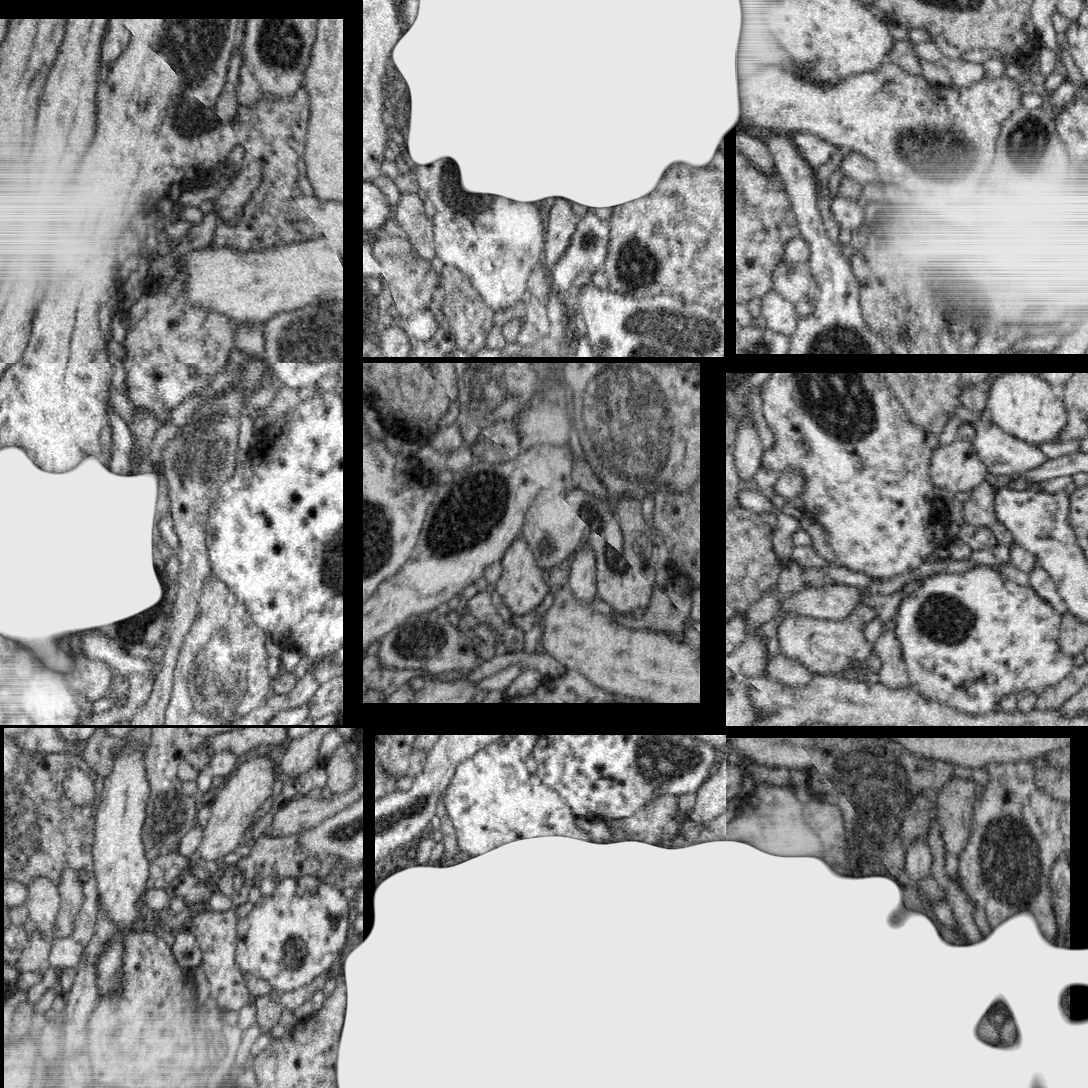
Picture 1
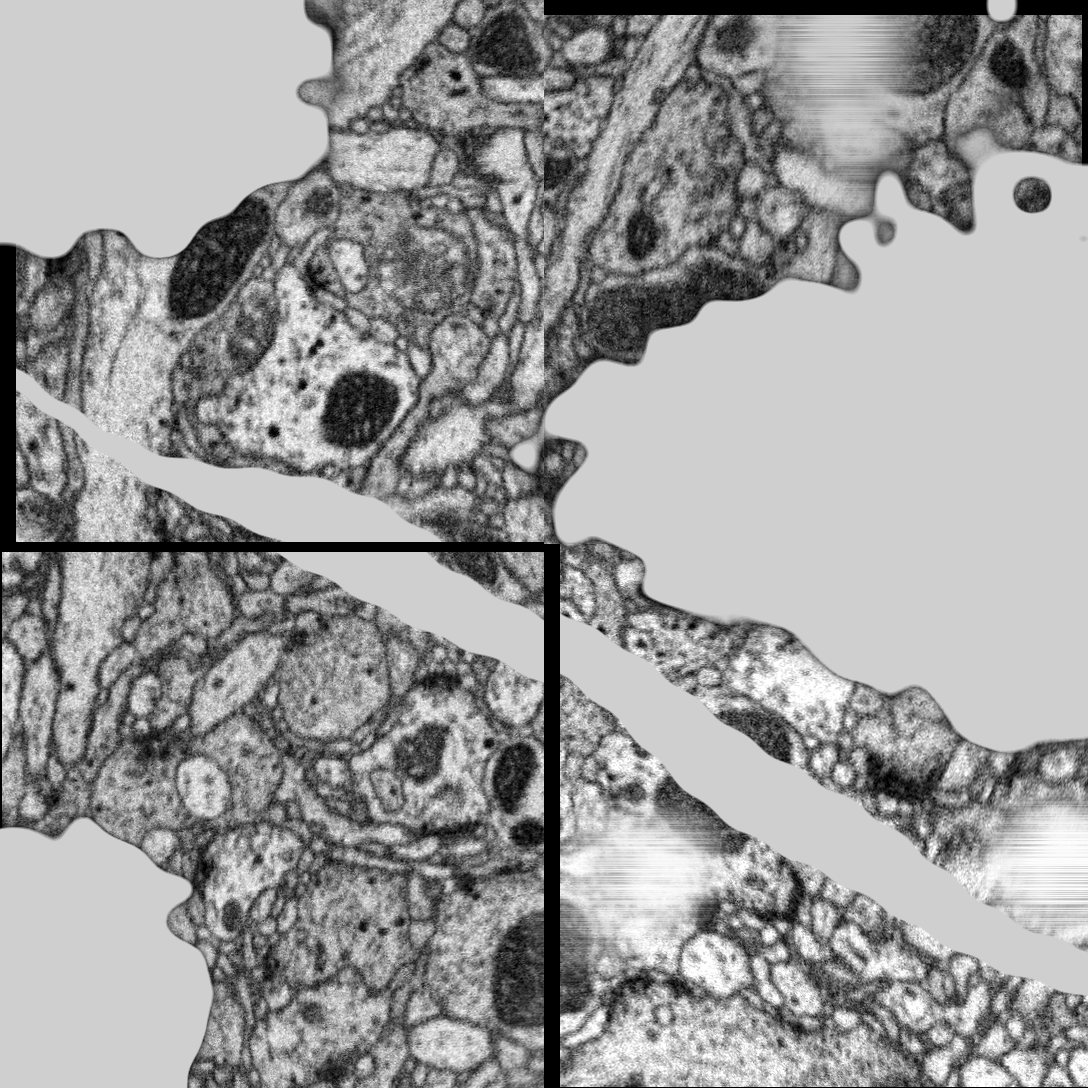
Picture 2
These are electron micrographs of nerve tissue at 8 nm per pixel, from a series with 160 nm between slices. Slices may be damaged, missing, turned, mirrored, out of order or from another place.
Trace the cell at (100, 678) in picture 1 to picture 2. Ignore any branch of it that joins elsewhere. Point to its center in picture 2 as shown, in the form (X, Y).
(30, 633)

